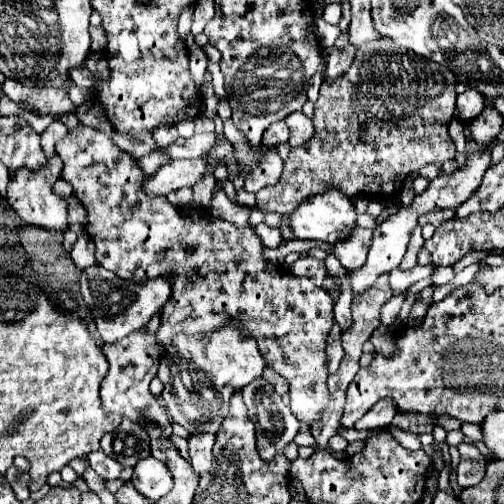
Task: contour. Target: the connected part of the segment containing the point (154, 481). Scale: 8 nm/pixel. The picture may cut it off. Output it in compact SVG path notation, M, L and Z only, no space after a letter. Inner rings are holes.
M147 456L137 462L133 478L131 478L135 490L143 494L147 500L159 500L173 488L173 478L167 466L153 456Z

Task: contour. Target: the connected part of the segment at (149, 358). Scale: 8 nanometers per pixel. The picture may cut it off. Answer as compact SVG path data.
M145 330L133 332L121 342L115 344L103 344L103 352L109 362L109 370L105 380L101 382L101 402L103 402L103 412L109 416L123 416L129 418L135 424L141 424L143 428L155 426L163 436L171 436L173 428L167 420L165 410L155 402L151 396L149 384L157 376L159 368L159 356L161 348L157 346L155 336L149 336Z

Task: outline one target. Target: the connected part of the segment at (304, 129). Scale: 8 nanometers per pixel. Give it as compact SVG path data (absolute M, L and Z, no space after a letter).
M295 112L295 114L289 114L287 116L287 126L291 130L291 136L289 136L289 144L295 148L295 146L301 146L303 142L307 142L311 138L311 134L315 132L313 130L313 122L311 118L307 118L303 112Z

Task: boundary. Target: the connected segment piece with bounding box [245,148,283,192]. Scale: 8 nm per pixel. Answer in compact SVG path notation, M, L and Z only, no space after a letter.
M267 148L263 162L247 176L245 190L259 192L265 186L273 186L275 182L279 182L281 172L283 172L283 160L277 156L275 148Z

